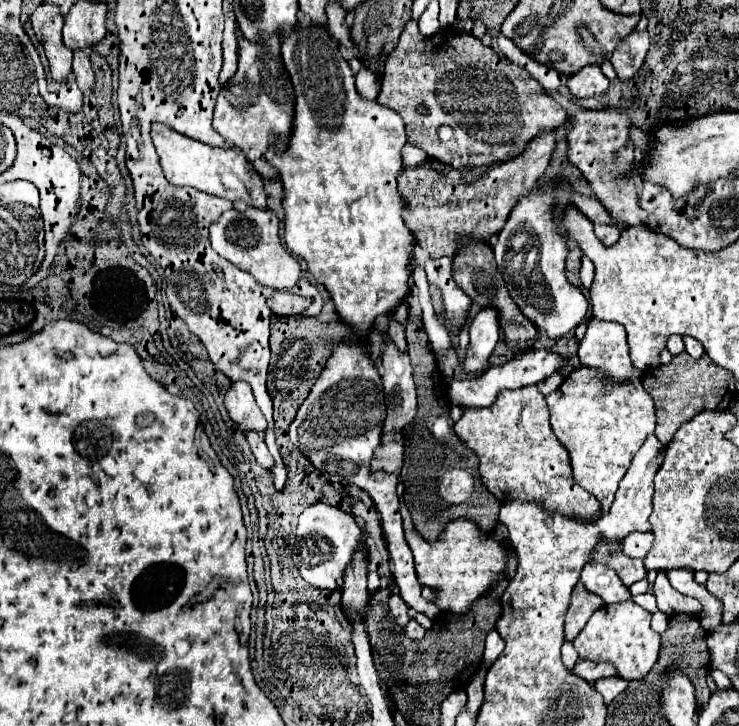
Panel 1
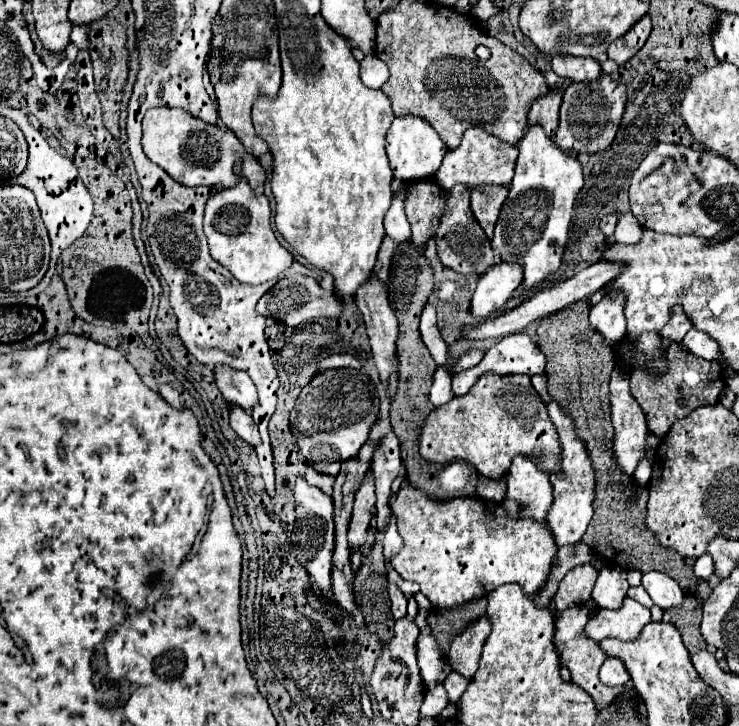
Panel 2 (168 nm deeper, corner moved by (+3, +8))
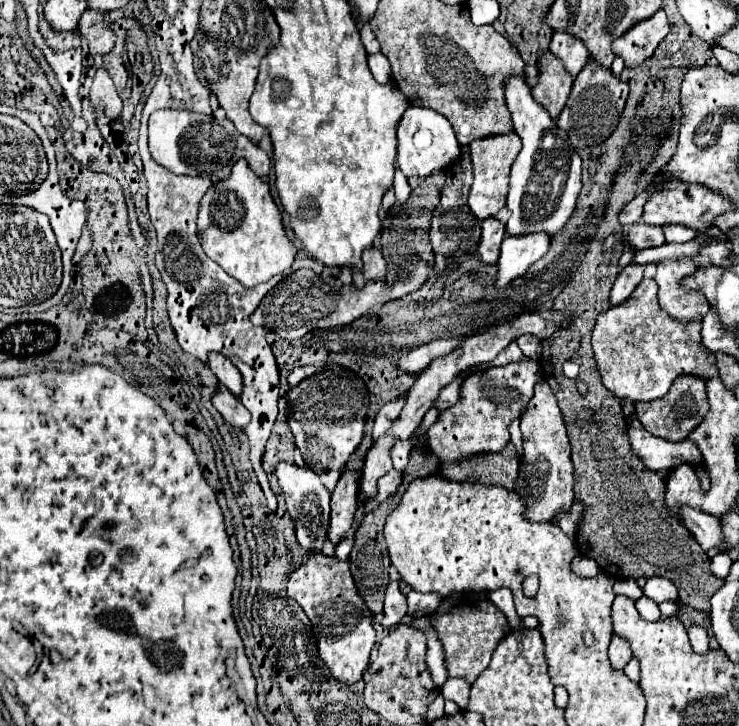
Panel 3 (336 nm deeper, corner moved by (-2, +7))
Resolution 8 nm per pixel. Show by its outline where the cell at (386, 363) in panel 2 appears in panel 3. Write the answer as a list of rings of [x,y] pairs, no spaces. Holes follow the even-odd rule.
[[[372,245],[372,249],[364,251],[362,253],[362,269],[354,269],[352,271],[352,277],[354,277],[354,285],[364,285],[364,281],[368,279],[382,279],[384,281],[384,275],[386,275],[386,261],[380,253],[378,247]]]

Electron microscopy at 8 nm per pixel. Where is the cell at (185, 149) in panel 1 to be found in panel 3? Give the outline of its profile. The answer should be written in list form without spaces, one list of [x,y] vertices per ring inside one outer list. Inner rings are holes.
[[[162,109],[154,111],[150,115],[148,123],[150,133],[150,153],[154,161],[164,165],[176,175],[192,175],[192,177],[208,177],[214,183],[228,177],[234,163],[238,159],[246,159],[250,169],[258,177],[266,177],[270,169],[268,155],[248,137],[240,135],[230,119],[216,121],[212,115],[192,113],[192,111],[174,111],[174,109]]]

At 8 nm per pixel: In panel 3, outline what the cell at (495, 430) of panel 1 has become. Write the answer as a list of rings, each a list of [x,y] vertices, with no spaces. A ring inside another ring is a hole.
[[[524,357],[524,359],[504,365],[504,367],[488,367],[484,371],[474,371],[472,375],[468,375],[464,379],[464,383],[460,385],[460,399],[450,409],[440,413],[436,423],[426,433],[430,451],[442,463],[452,463],[452,461],[464,461],[478,453],[494,453],[494,451],[504,449],[504,445],[510,441],[508,439],[508,423],[514,419],[520,419],[520,409],[524,409],[524,405],[530,401],[534,385],[540,379],[538,373],[540,373],[538,361]]]

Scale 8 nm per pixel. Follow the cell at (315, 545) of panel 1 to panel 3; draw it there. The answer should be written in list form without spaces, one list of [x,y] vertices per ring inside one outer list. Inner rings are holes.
[[[284,461],[276,465],[276,479],[286,499],[286,509],[296,525],[298,543],[304,545],[304,549],[308,551],[316,553],[322,551],[322,545],[328,539],[328,525],[330,525],[330,491],[320,483],[320,477],[312,469]]]

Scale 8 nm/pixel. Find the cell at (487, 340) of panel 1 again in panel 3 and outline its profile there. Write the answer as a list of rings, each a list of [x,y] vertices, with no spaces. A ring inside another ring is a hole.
[[[526,233],[526,235],[508,235],[500,247],[498,259],[498,277],[496,289],[506,287],[512,279],[526,273],[526,269],[546,255],[552,237],[548,233]]]

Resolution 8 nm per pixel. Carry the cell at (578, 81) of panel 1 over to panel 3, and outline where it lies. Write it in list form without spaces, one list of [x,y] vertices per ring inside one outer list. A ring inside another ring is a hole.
[[[554,31],[554,37],[550,41],[550,51],[562,59],[566,71],[572,77],[580,73],[580,69],[584,67],[584,61],[588,61],[590,57],[588,49],[584,49],[584,43],[568,31]]]

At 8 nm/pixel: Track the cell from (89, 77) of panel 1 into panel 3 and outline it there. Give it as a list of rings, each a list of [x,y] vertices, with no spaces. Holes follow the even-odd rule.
[[[86,9],[80,19],[78,31],[88,39],[90,55],[106,55],[112,51],[116,35],[110,29],[104,13],[100,13],[96,9]]]

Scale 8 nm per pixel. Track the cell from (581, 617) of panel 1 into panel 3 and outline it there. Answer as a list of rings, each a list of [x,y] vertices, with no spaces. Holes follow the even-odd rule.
[[[576,555],[574,559],[572,559],[572,571],[578,575],[578,577],[594,577],[594,575],[598,575],[598,565],[596,565],[596,561],[592,561],[592,559],[588,559],[588,557],[584,557],[584,555]]]

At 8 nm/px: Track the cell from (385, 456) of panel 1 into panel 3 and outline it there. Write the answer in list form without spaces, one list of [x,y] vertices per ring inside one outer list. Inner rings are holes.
[[[352,471],[344,473],[332,493],[332,515],[328,529],[328,539],[332,541],[332,545],[336,545],[352,525],[358,491],[360,491],[360,481],[356,481],[356,475]]]

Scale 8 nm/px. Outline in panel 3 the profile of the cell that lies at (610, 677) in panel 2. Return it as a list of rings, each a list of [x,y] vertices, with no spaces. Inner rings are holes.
[[[612,635],[612,643],[610,643],[610,661],[614,665],[614,669],[624,669],[624,665],[630,661],[632,657],[632,649],[630,643],[620,637],[620,635]]]

